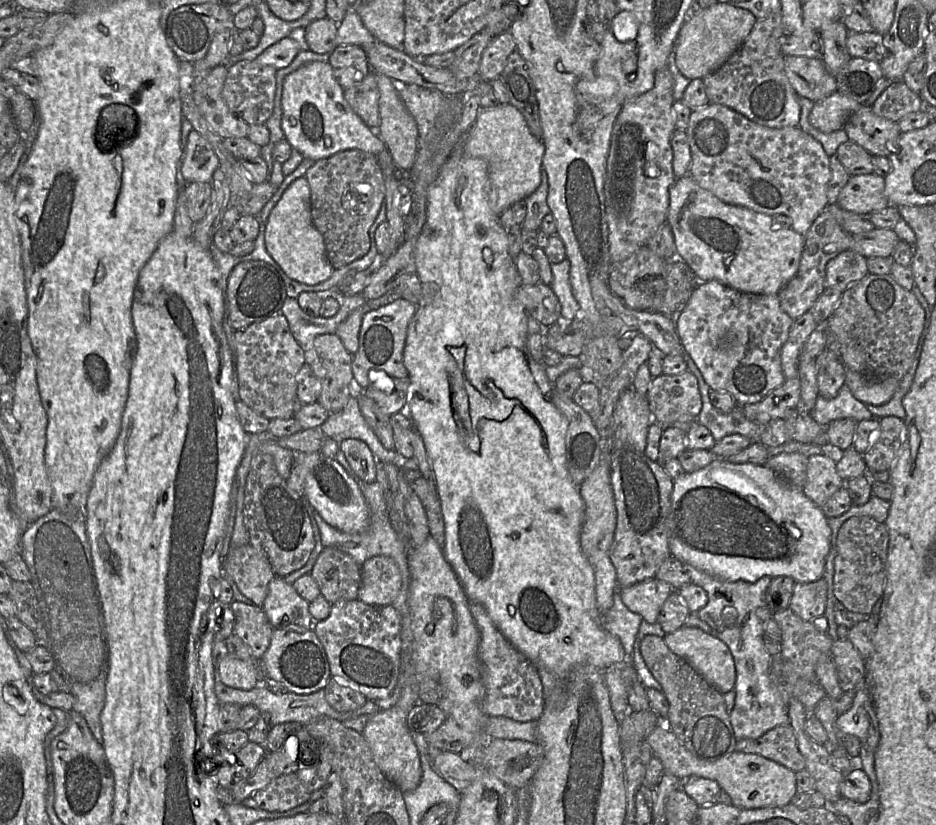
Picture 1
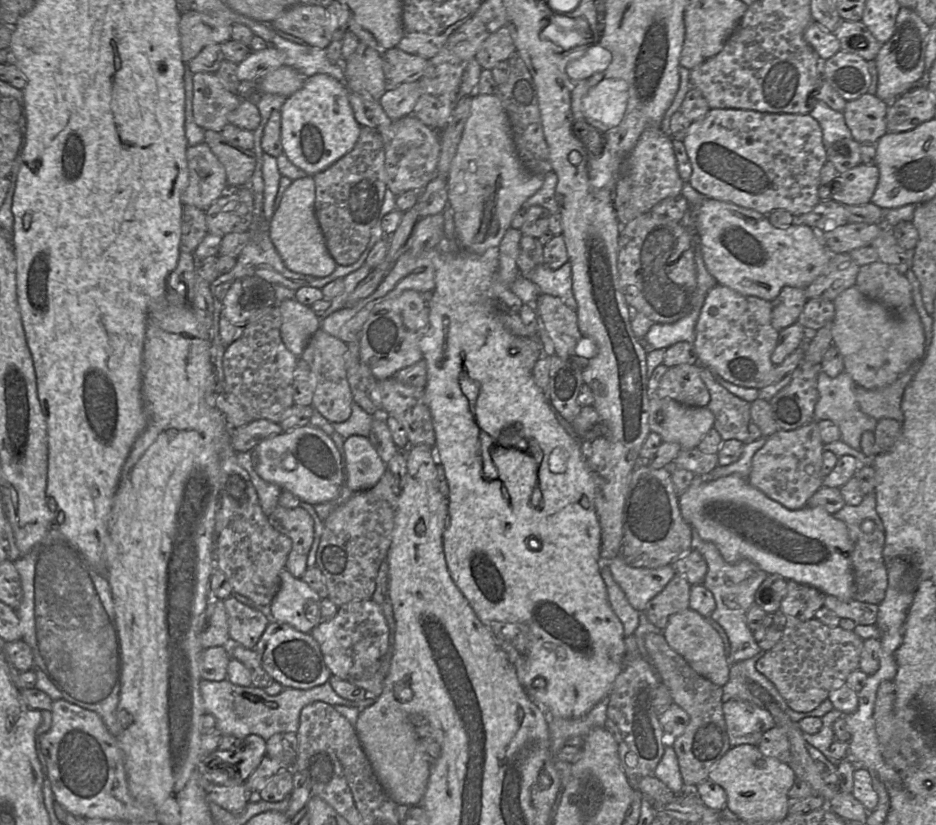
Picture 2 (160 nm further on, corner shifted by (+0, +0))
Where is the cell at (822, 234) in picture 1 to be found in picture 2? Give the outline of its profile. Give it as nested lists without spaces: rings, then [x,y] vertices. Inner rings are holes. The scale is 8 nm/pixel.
[[[785,286],[771,302],[772,325],[780,331],[798,322],[808,298],[805,288]]]

